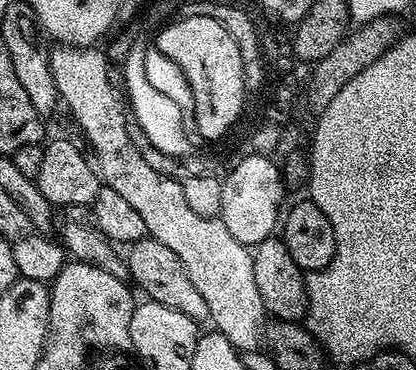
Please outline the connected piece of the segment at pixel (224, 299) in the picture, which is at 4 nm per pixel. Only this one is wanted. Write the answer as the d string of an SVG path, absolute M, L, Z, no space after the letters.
M58 45L51 50L50 64L59 100L64 107L66 103L75 125L82 130L83 137L90 142L90 147L94 150L92 159L101 182L105 186L116 189L116 193L120 193L120 197L125 197L136 209L136 213L144 217L146 234L149 238L160 241L160 245L168 245L168 249L172 249L172 253L180 257L180 265L188 269L188 277L192 277L192 285L196 285L198 292L204 296L213 330L228 337L228 341L239 352L257 350L262 341L261 329L268 312L256 286L254 257L251 250L245 244L236 241L232 233L228 233L221 218L200 217L200 213L192 210L188 206L188 201L184 201L184 189L177 178L169 179L168 176L161 175L156 168L150 167L149 161L142 156L141 149L134 144L134 139L130 136L131 124L128 122L127 104L119 88L118 91L114 88L114 83L110 80L110 71L106 68L106 59L97 51L98 49L94 45L88 47Z

